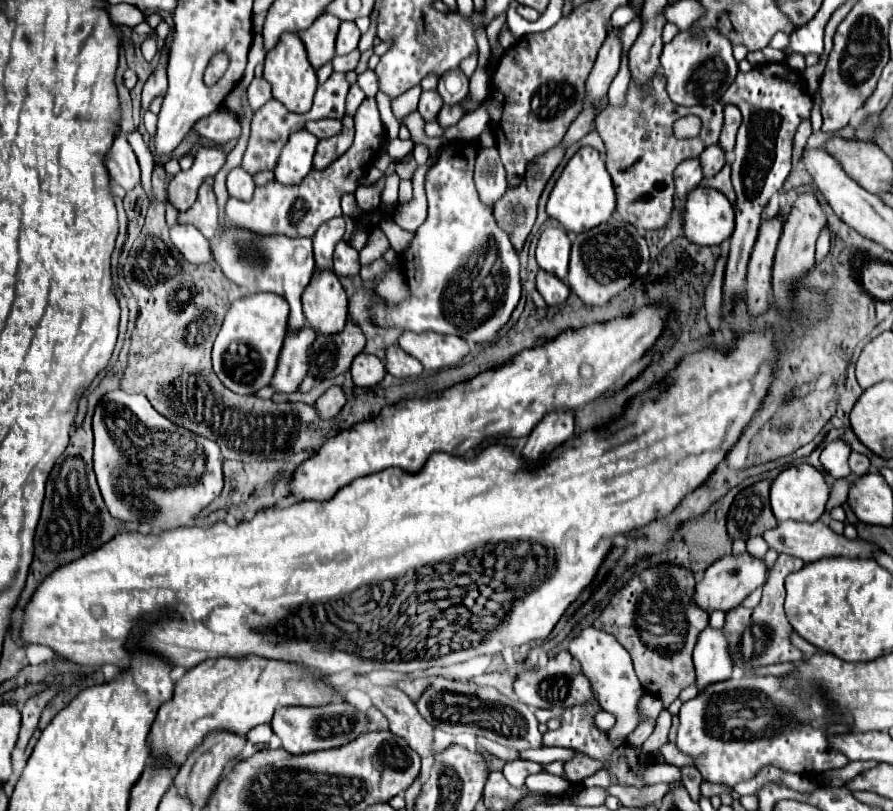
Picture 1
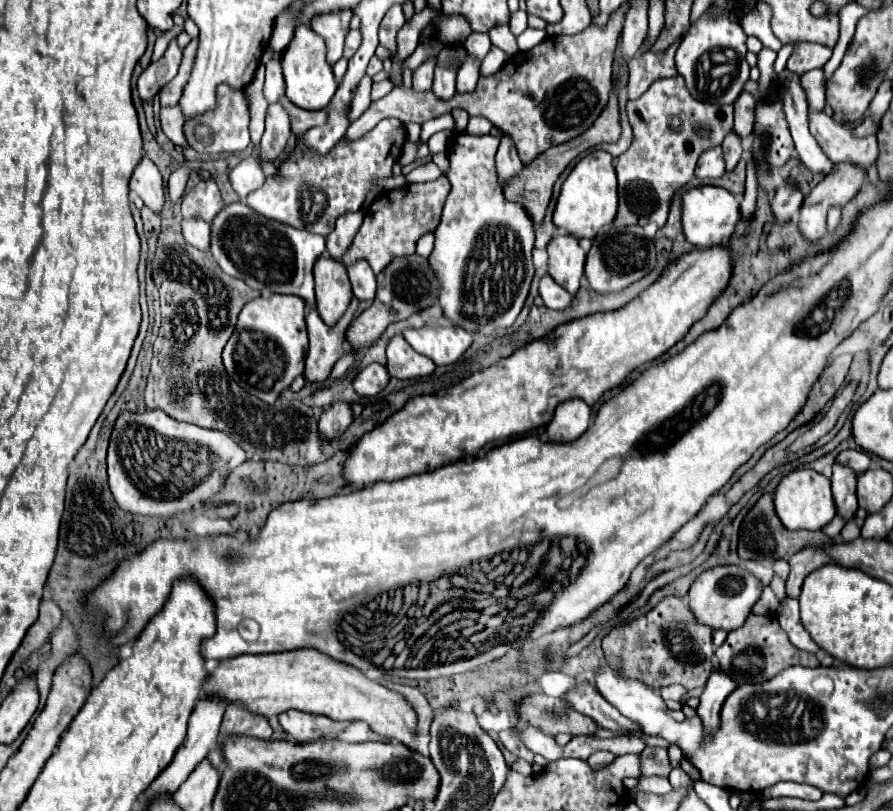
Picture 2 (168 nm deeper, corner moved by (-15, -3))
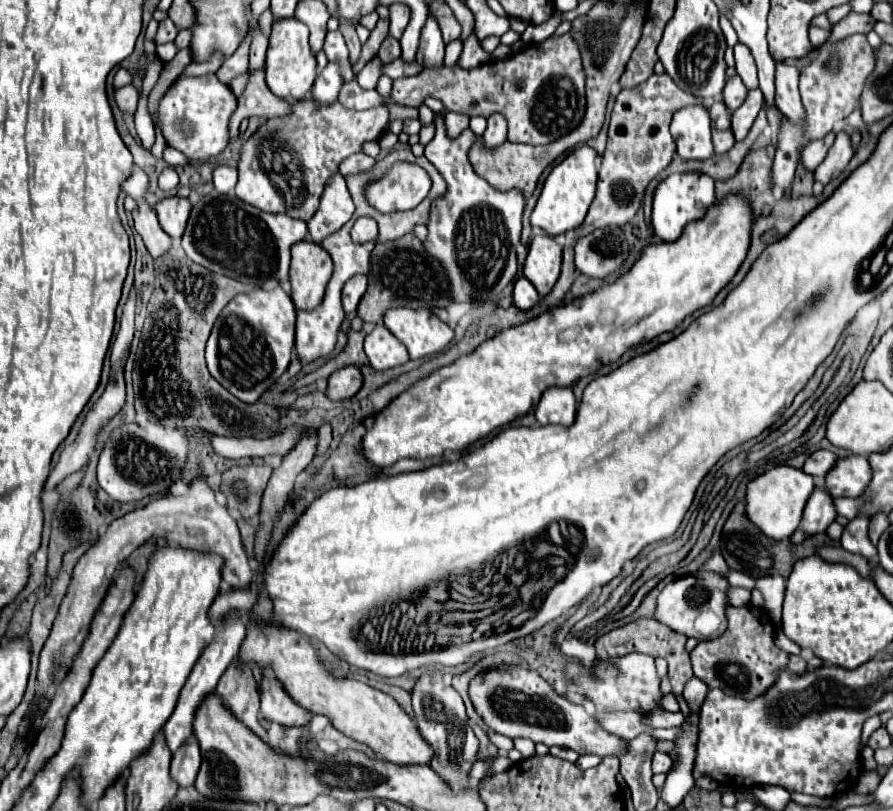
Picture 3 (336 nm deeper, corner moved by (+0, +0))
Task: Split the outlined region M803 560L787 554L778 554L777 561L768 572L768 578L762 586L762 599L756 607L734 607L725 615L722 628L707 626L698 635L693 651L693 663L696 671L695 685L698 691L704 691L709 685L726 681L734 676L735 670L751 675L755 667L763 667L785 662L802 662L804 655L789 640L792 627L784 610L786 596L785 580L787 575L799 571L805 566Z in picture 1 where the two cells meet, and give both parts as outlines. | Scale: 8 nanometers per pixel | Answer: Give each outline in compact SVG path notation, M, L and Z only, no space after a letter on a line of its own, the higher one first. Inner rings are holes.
M778 554L777 561L768 572L768 578L762 586L762 599L756 607L745 608L742 605L734 607L725 615L725 622L722 627L725 636L728 638L728 650L732 656L732 663L735 670L751 675L755 667L763 667L785 662L802 662L804 655L797 647L794 647L789 640L792 627L784 610L786 596L785 580L787 575L799 571L805 566L803 560L787 554Z
M707 626L698 635L692 658L696 671L695 685L700 692L709 685L734 676L734 673L731 673L735 668L728 650L728 638L722 628Z

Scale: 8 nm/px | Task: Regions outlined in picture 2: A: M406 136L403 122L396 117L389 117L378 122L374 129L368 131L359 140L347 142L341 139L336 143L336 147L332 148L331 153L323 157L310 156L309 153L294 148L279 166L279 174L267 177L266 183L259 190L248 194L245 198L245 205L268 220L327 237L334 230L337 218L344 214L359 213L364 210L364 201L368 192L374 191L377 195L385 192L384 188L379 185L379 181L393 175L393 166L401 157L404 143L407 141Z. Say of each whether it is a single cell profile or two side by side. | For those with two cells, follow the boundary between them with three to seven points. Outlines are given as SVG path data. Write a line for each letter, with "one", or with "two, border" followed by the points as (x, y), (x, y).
A: one

